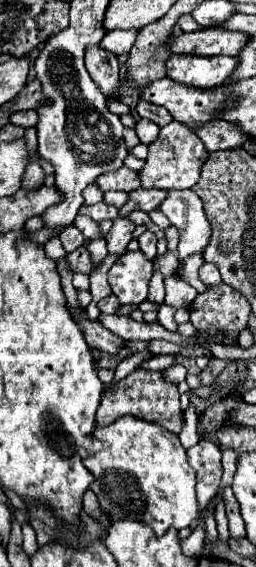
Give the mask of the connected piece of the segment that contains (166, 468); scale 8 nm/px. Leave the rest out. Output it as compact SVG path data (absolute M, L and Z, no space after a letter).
M122 417L108 427L96 427L90 437L102 443L102 449L98 453L92 453L84 459L86 469L94 475L90 489L98 495L100 507L106 509L112 519L130 519L146 523L160 537L168 527L184 529L198 517L196 473L188 463L186 449L182 447L178 435L150 421L138 421L138 417Z

